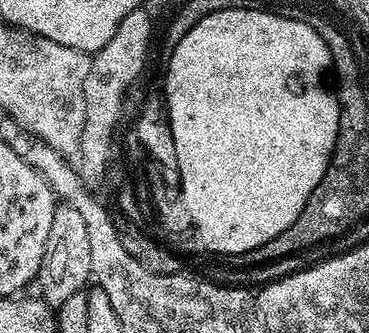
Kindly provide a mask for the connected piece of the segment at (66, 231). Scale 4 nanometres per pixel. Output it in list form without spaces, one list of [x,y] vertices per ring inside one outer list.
[[[59,203],[53,211],[53,223],[49,226],[49,243],[45,243],[45,255],[37,278],[38,296],[46,305],[58,307],[72,295],[84,292],[92,280],[89,267],[89,238],[81,211]]]

